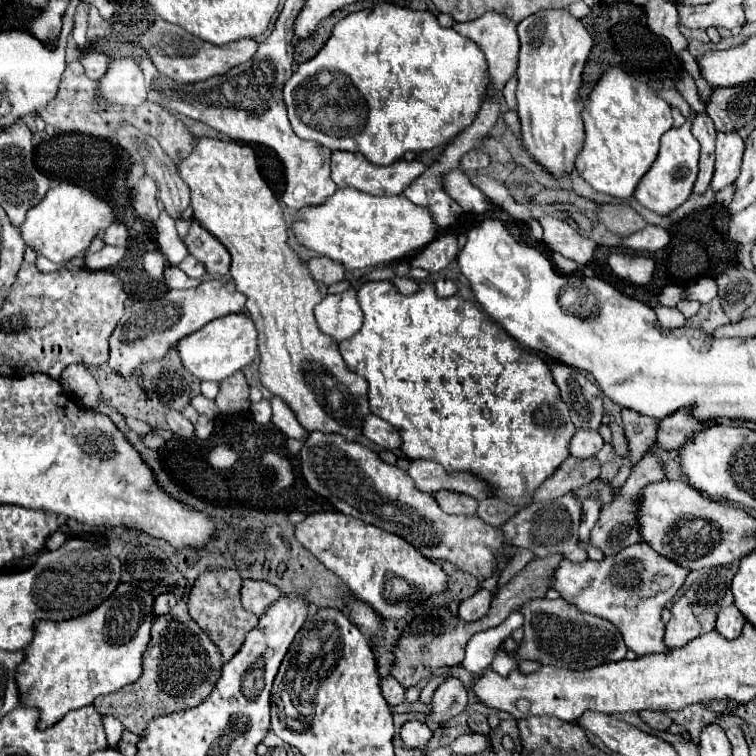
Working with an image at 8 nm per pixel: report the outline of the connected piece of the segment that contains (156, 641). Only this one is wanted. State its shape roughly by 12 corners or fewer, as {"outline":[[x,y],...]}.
{"outline":[[186,602],[154,618],[138,682],[94,700],[142,736],[206,700],[220,650]]}

